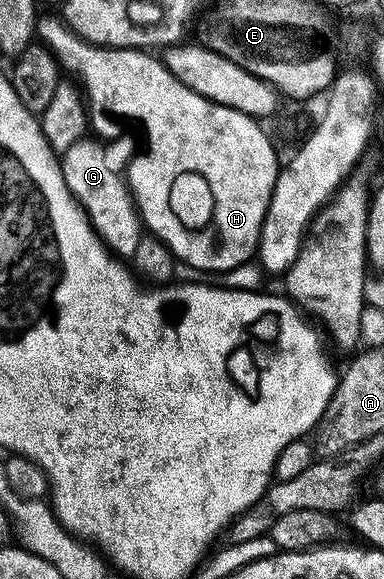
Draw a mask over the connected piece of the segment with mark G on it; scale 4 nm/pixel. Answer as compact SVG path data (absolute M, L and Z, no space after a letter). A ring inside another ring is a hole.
M85 138L77 142L73 150L62 153L61 163L69 190L87 212L104 244L118 257L132 258L145 237L145 225L139 217L135 198L131 195L131 185L125 175L135 158L137 144L123 139L103 143L95 138Z

